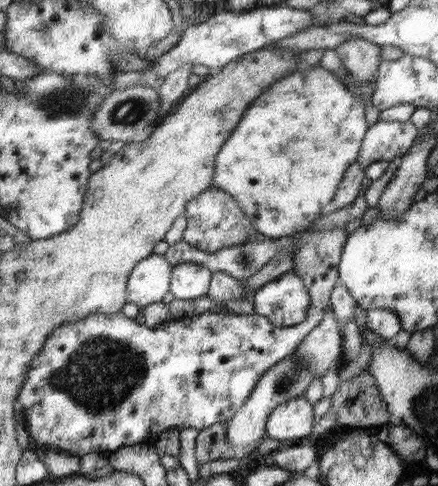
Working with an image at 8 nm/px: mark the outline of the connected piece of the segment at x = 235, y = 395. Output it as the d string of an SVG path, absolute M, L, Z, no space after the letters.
M338 227L334 229L318 229L318 231L306 230L297 233L296 237L294 237L294 240L298 243L296 243L296 247L294 247L294 266L292 271L302 278L311 296L310 313L307 315L307 318L304 319L303 323L296 326L284 327L275 325L267 316L260 316L256 313L239 314L234 312L222 313L222 311L220 311L220 313L205 311L198 315L186 315L186 318L181 318L182 322L180 322L180 318L178 322L176 322L176 319L170 320L170 322L166 322L166 332L164 332L164 326L158 326L158 328L150 328L150 330L148 330L148 326L142 326L142 323L132 322L132 319L124 315L122 311L118 312L118 314L110 315L90 314L90 316L86 316L82 318L82 320L56 326L56 329L51 333L42 350L36 354L35 360L32 360L32 368L28 370L23 388L20 388L20 405L24 410L25 425L26 429L30 431L31 442L34 446L50 446L50 449L56 452L64 452L68 455L81 457L90 454L90 452L107 454L108 452L114 452L126 446L140 444L140 442L144 442L144 440L150 438L150 436L156 437L156 434L164 433L164 430L195 428L198 429L198 431L202 431L219 423L226 425L228 421L232 420L232 418L242 410L243 405L250 399L252 391L255 390L256 385L259 383L259 380L263 378L264 374L266 374L267 370L294 353L304 338L323 322L324 313L326 313L326 309L329 308L332 289L338 284L338 265L342 248L344 248L343 244L348 235L345 227Z

